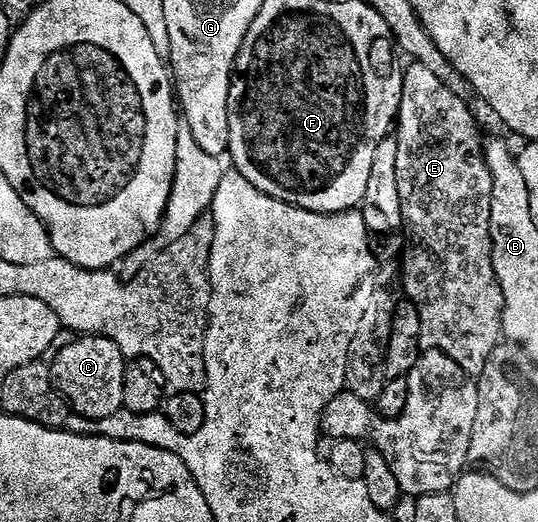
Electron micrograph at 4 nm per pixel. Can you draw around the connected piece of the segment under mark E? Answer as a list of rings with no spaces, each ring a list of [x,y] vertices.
[[[412,62],[403,73],[403,92],[399,118],[393,131],[397,189],[401,192],[403,222],[406,224],[402,294],[419,310],[421,317],[420,352],[440,351],[449,356],[465,373],[478,377],[485,361],[497,349],[503,334],[505,297],[493,269],[491,248],[491,198],[493,177],[489,173],[485,135],[475,124],[468,100],[459,99],[425,65]]]

